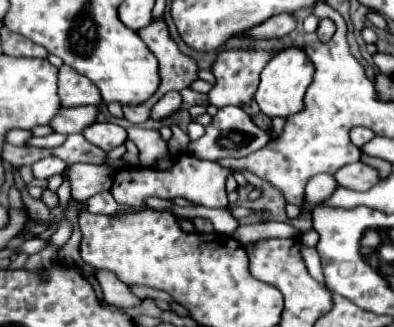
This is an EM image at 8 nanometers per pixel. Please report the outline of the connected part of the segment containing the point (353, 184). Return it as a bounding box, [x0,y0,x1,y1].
[334,162,378,192]

